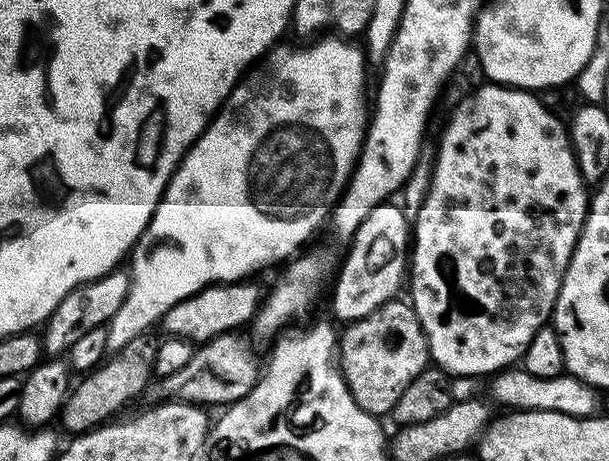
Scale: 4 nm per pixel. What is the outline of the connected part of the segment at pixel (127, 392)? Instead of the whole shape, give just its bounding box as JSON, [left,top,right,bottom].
[61,333,159,435]

